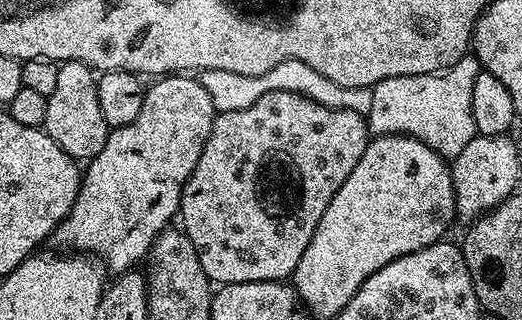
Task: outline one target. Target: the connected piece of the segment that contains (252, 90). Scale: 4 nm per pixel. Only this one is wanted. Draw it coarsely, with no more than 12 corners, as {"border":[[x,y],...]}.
{"border":[[305,61],[245,77],[198,72],[216,112],[249,109],[265,93],[297,93],[364,117],[371,88],[337,85]]}

